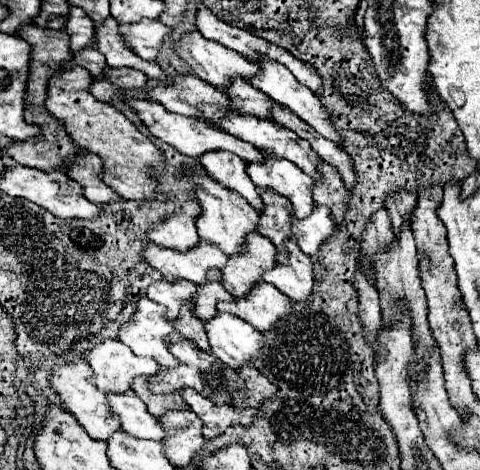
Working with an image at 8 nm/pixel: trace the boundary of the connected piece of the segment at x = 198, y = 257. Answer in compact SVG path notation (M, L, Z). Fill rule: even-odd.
M201 240L197 246L193 246L185 252L163 248L163 246L149 242L143 250L143 260L151 268L161 272L163 278L169 282L185 278L193 284L203 286L207 270L223 268L223 264L227 262L227 254L223 254L217 246L213 246L211 242L205 242L205 240Z

